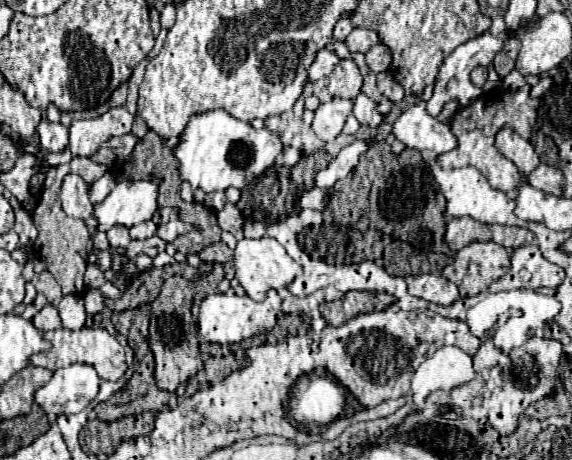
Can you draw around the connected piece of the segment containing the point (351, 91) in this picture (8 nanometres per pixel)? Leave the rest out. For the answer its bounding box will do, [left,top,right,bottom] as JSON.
[329,59,363,99]

